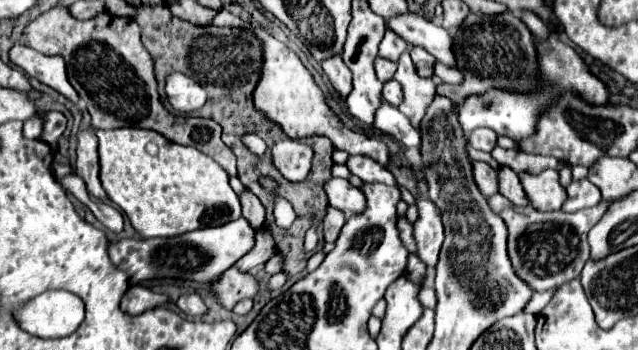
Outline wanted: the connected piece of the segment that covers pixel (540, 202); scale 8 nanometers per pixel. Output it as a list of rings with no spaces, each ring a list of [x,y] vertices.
[[[546,169],[538,175],[520,173],[520,181],[536,209],[554,211],[562,207],[562,201],[566,201],[566,189],[560,185],[560,175],[554,169]]]

